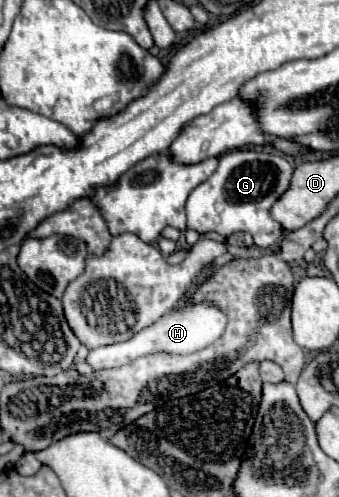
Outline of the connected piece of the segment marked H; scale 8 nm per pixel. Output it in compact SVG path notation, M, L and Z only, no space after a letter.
M201 302L201 304L187 304L183 308L173 308L169 310L165 316L161 316L155 324L143 328L141 332L137 332L133 338L119 342L119 344L111 344L111 346L101 346L97 350L91 350L87 356L87 362L99 370L99 368L113 368L113 366L123 366L131 360L137 360L141 356L149 356L149 354L193 354L199 352L207 346L211 346L217 338L221 338L223 330L227 326L227 314L213 302Z

